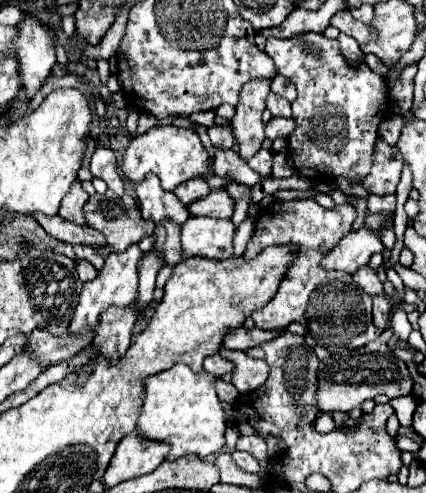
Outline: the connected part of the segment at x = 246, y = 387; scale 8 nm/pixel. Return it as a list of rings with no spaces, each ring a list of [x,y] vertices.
[[[220,348],[220,356],[234,364],[232,384],[238,388],[240,394],[250,394],[266,382],[268,364],[264,360],[256,360],[246,356],[244,352],[228,350],[228,348]]]

